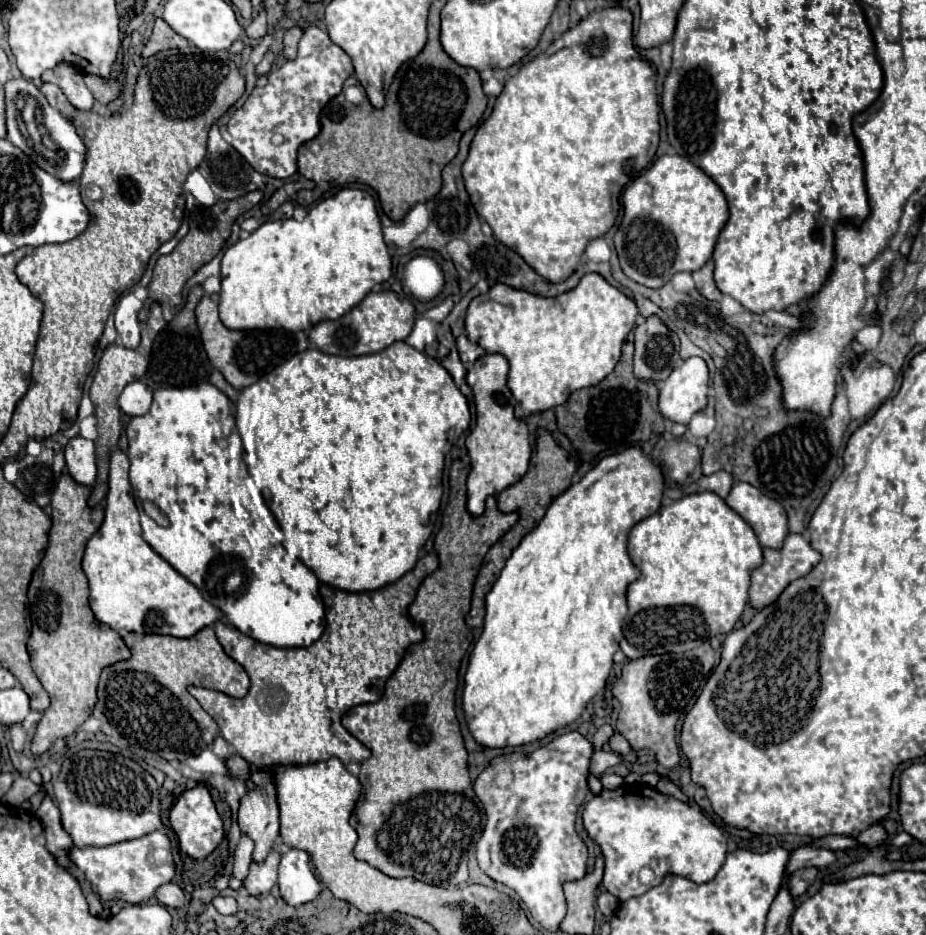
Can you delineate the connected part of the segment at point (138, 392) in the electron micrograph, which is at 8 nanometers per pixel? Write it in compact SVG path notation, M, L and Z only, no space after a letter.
M132 382L122 390L118 404L128 416L142 416L152 404L152 390L142 382Z

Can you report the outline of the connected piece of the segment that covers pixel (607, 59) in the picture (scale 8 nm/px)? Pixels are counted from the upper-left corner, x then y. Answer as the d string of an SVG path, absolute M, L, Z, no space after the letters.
M604 8L592 12L588 18L580 20L574 28L566 30L558 40L546 48L546 52L538 54L532 62L524 64L518 74L510 76L504 84L502 94L494 102L492 116L488 122L484 122L470 146L470 154L466 162L462 164L462 176L466 182L466 190L470 194L470 202L474 204L476 212L486 218L490 224L494 236L506 244L508 248L516 250L542 278L550 282L562 282L566 280L580 262L580 256L586 248L586 244L598 236L604 236L616 222L618 214L618 196L620 190L640 174L648 166L648 162L654 158L658 148L658 94L656 94L656 72L648 60L644 60L632 42L632 12L626 8Z

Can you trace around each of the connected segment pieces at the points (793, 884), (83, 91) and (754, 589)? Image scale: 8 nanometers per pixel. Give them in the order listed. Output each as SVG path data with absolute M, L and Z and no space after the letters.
M802 868L802 870L796 870L792 876L790 876L790 894L792 896L800 896L808 890L808 886L816 880L818 876L818 868Z
M66 62L58 64L54 70L44 72L42 80L56 84L78 110L90 110L92 108L94 98L88 92L88 88L84 84L84 78L70 64L66 64Z
M788 534L782 548L764 548L764 564L752 572L750 584L750 604L756 608L764 608L774 602L780 592L796 578L808 574L820 562L820 552L816 552L810 542L802 534Z

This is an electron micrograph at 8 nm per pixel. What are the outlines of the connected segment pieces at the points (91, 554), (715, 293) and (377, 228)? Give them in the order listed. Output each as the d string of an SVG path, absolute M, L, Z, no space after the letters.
M122 450L110 458L110 478L106 496L106 514L100 530L90 538L82 560L82 570L90 584L90 608L98 622L116 632L170 634L190 638L206 626L212 626L222 612L202 598L198 588L160 558L142 538L138 508L134 504L128 480L130 462Z
M708 260L700 270L696 270L696 272L692 274L692 278L694 278L694 282L696 282L696 290L698 290L704 298L708 298L708 300L722 300L722 292L716 288L712 272L714 272L714 262Z
M344 188L316 204L302 222L294 218L266 222L248 238L238 240L224 252L220 320L232 330L310 330L322 320L336 320L350 312L374 288L374 284L386 282L390 274L392 260L382 240L382 226L376 214L374 198L364 190Z

